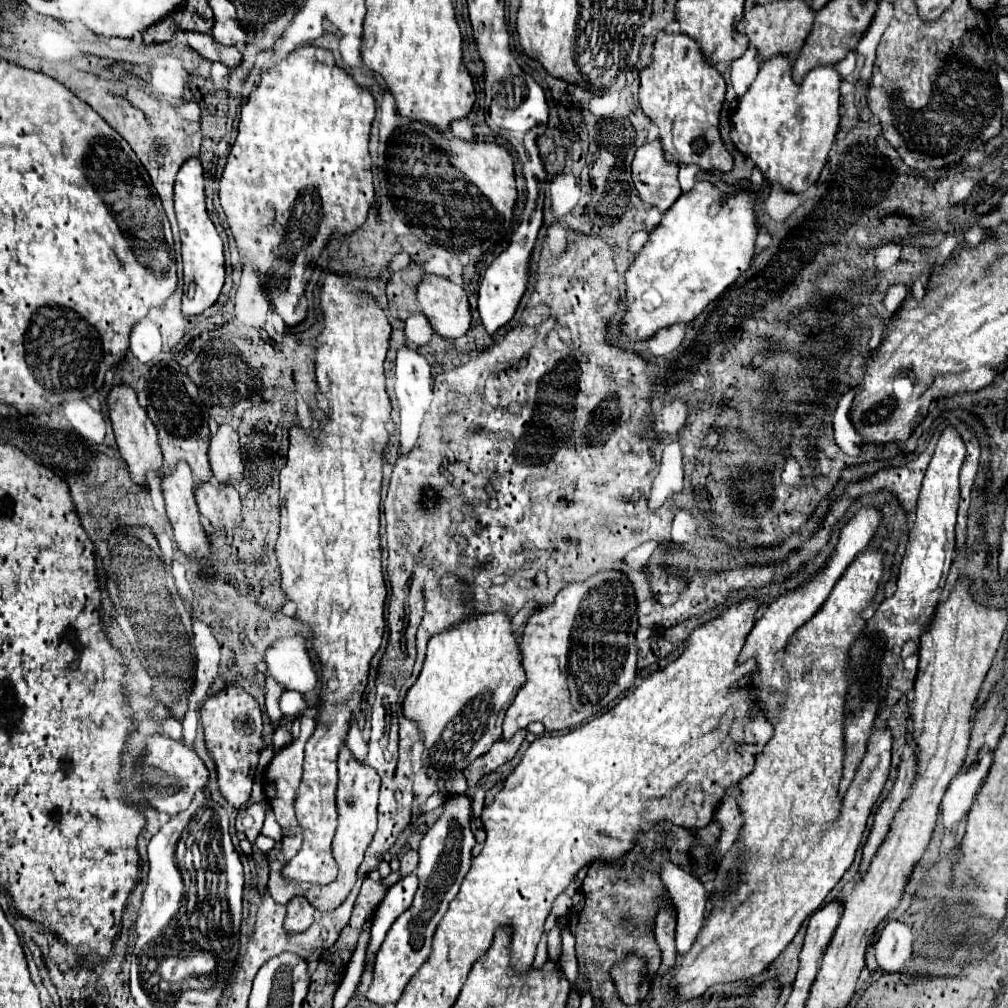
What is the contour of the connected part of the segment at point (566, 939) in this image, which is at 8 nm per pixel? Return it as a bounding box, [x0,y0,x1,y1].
[560,926,578,984]

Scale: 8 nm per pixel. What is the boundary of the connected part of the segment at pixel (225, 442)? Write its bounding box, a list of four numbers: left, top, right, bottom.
[208,425,244,483]

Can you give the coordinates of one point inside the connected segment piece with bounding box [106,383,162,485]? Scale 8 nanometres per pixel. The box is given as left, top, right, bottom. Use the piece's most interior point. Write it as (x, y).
(136, 436)

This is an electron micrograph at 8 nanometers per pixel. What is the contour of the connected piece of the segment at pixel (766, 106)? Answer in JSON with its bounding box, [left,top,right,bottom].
[732,55,842,193]

